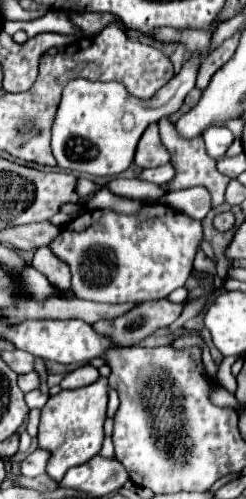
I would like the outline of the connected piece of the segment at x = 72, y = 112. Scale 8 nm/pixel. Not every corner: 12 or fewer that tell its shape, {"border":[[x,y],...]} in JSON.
{"border":[[195,53],[155,99],[69,81],[53,125],[61,169],[117,175],[151,123],[195,87]]}

